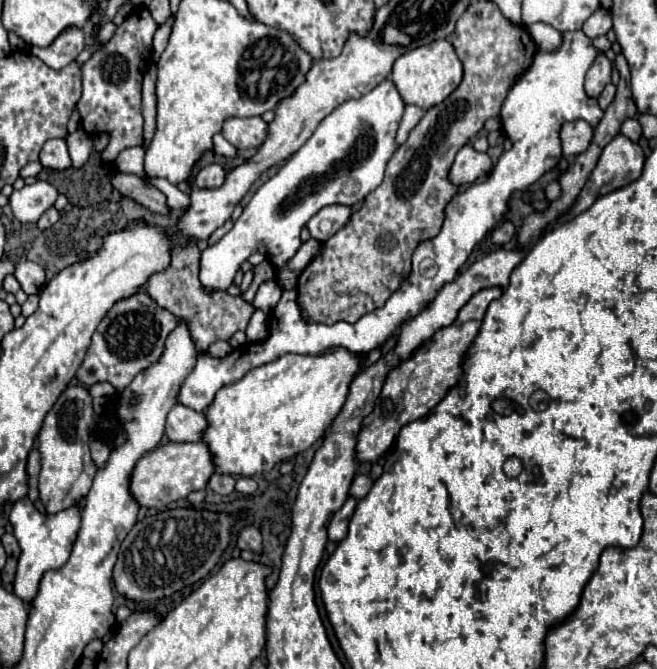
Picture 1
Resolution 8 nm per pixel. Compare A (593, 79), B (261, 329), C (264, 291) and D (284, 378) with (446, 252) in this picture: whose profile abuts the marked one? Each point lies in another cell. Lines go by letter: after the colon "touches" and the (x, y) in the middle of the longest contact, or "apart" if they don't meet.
A: touches (585, 76)
B: touches (267, 334)
C: touches (276, 303)
D: touches (278, 358)

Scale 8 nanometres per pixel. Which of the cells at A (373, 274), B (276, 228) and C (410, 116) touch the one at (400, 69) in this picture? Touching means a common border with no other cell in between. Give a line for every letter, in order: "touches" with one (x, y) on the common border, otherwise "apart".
A: touches (460, 81)
B: touches (397, 90)
C: touches (416, 106)

